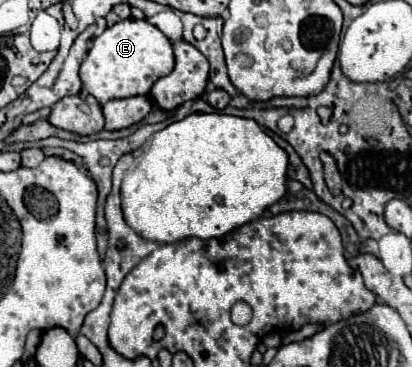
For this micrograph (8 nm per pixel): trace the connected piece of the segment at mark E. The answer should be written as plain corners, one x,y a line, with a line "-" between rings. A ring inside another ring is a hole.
124,19
92,39
92,47
80,67
80,79
84,89
104,105
110,99
148,95
154,81
170,73
170,69
174,69
170,39
146,19

